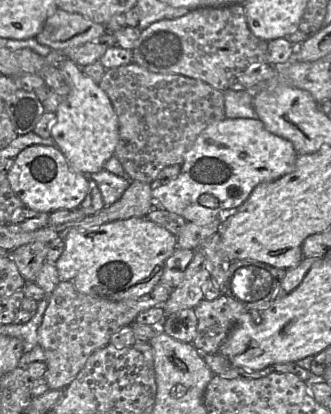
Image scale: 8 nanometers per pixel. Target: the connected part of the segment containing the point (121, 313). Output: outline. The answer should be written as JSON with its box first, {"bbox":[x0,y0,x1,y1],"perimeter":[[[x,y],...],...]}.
{"bbox":[38,281,173,390],"perimeter":[[[60,281],[48,296],[48,306],[38,330],[38,345],[45,353],[46,378],[50,390],[64,390],[80,373],[88,358],[109,344],[112,335],[131,325],[138,314],[153,308],[163,308],[173,289],[159,282],[154,289],[137,299],[114,302],[80,293],[72,283]]]}

